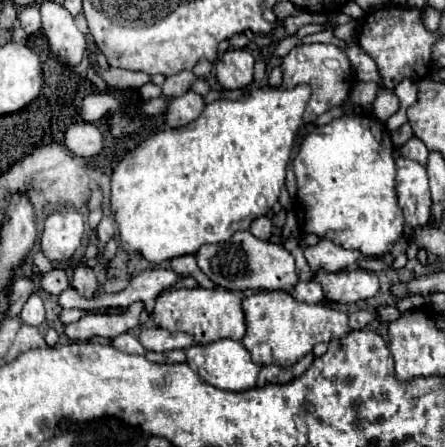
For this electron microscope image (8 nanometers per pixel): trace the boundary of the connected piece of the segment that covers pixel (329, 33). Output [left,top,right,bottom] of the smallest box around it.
[301,30,346,47]

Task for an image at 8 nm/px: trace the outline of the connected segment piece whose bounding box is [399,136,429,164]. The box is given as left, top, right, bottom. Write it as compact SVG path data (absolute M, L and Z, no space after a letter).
M411 136L409 138L409 142L399 150L399 154L401 156L405 156L405 158L413 158L413 160L417 160L417 162L421 162L421 164L425 164L425 160L427 160L427 148L425 148L425 144L417 138L417 136Z

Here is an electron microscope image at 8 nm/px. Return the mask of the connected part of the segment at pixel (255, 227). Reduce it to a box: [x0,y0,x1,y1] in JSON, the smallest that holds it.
[249,216,273,240]

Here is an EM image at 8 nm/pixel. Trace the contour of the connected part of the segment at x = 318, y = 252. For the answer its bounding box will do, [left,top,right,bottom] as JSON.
[305,238,359,276]

